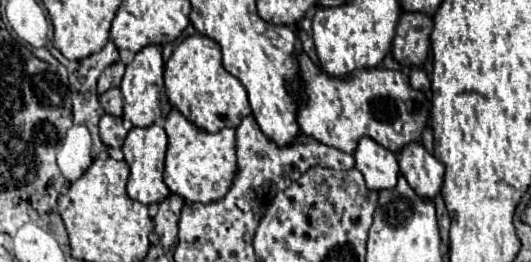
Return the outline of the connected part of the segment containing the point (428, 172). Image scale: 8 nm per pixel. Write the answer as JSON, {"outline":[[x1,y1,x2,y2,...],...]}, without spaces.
{"outline":[[421,142,407,144,397,160,401,174,417,194,423,198,433,198,441,190,445,166,429,154]]}

